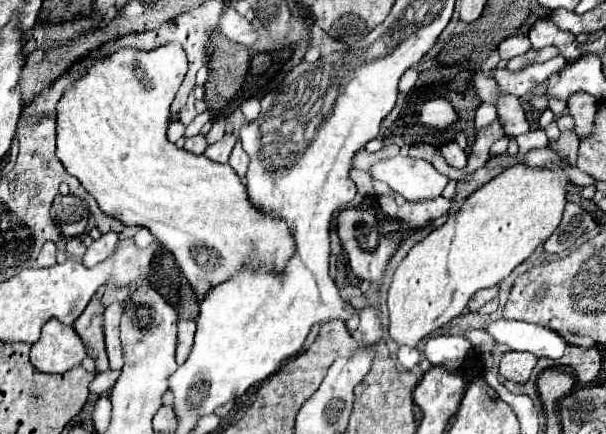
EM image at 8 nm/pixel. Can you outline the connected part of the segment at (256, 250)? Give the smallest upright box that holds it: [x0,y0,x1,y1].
[56,43,296,299]

